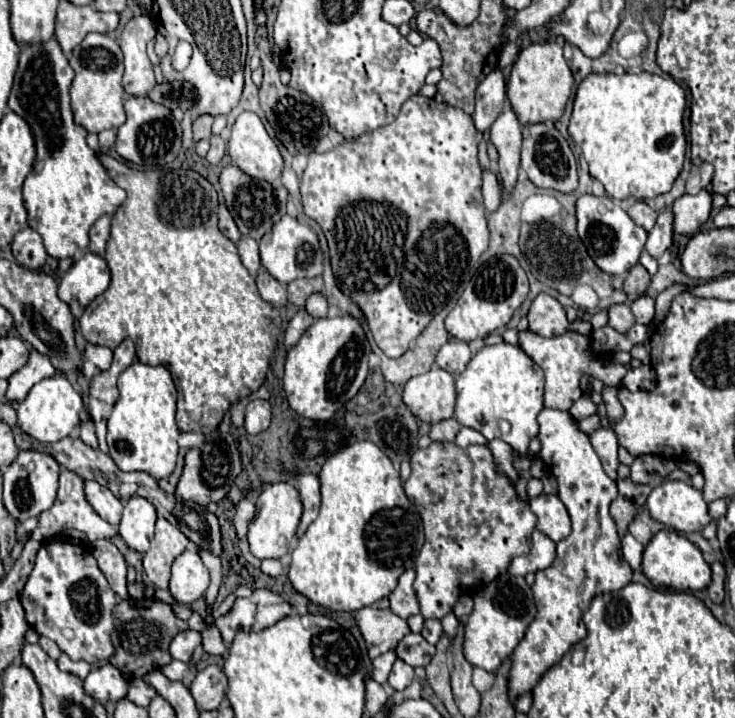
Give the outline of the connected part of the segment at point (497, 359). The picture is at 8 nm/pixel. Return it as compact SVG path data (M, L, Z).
M484 345L456 377L456 393L454 419L460 425L480 431L488 441L504 439L512 449L531 456L532 477L541 479L544 476L544 463L528 448L532 437L538 435L538 415L544 409L544 375L518 345Z

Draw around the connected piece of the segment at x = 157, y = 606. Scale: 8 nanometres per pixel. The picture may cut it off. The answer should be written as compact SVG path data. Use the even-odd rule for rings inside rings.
M128 599L120 601L114 609L114 631L112 631L112 643L114 643L114 657L110 663L118 667L126 677L136 679L148 675L154 667L160 669L172 661L168 653L170 639L182 631L186 631L186 621L178 619L172 609L162 601L150 601L148 599Z

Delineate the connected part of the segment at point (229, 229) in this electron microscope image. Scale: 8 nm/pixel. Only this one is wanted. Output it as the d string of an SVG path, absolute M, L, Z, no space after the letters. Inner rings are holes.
M220 203L220 231L230 239L230 241L234 241L234 243L238 243L240 241L240 231L238 231L238 227L236 227L236 223L234 223L234 219L232 219L232 215L230 215L230 211L226 209L226 205L224 203Z

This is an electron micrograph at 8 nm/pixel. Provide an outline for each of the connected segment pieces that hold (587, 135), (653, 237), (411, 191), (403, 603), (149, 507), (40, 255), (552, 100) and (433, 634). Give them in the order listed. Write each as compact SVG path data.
M590 73L576 91L574 111L568 133L582 149L590 165L590 175L606 187L606 193L614 199L648 199L670 191L674 179L682 171L687 140L682 127L682 115L686 108L684 89L672 77L660 77L652 73Z
M664 209L656 219L654 229L648 233L646 251L658 259L672 245L672 231L674 231L674 213L670 209Z
M414 95L414 99L408 99L402 105L400 115L394 119L394 123L372 131L368 135L358 137L354 143L342 143L326 153L310 153L308 167L302 175L300 191L302 191L302 207L304 213L314 219L328 241L330 249L330 265L338 283L338 289L348 295L364 313L368 329L374 335L376 345L382 349L388 357L400 357L404 355L416 341L416 337L424 331L424 327L430 323L434 315L438 315L444 305L452 299L452 295L458 291L460 277L468 261L480 259L480 255L488 247L488 227L486 227L486 213L484 213L484 201L482 201L482 169L478 165L478 143L482 141L482 133L474 127L474 121L468 113L464 113L458 107L450 107L448 103L434 103L434 99L424 95Z
M408 569L400 575L398 579L398 585L396 589L390 593L390 609L402 617L402 619L408 619L412 615L418 615L420 613L420 605L418 605L418 597L416 597L416 591L412 587L414 583L414 569Z
M134 495L124 505L118 531L130 549L144 553L150 547L150 539L154 535L154 523L156 523L154 505L148 499Z
M26 227L22 231L16 233L14 241L12 241L12 253L14 259L28 269L40 269L46 263L46 251L42 245L42 237L38 231L34 231L32 227Z
M556 41L536 43L518 53L518 59L508 77L508 101L522 125L546 121L556 123L566 109L566 101L572 93L572 83L572 71L562 57L562 45Z
M428 619L428 621L424 623L422 637L424 637L428 643L436 645L438 639L440 639L440 635L442 635L442 625L440 625L440 621L438 621L438 619Z

